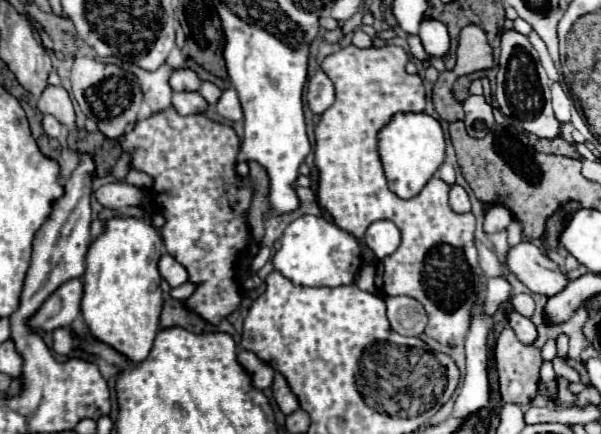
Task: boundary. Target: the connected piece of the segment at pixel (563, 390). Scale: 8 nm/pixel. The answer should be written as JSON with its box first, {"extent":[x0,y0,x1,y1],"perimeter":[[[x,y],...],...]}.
{"extent":[558,378,574,406],"perimeter":[[[558,378],[558,384],[560,384],[560,396],[558,396],[558,404],[562,404],[562,406],[572,406],[572,404],[574,404],[574,394],[568,390],[568,380]]]}

